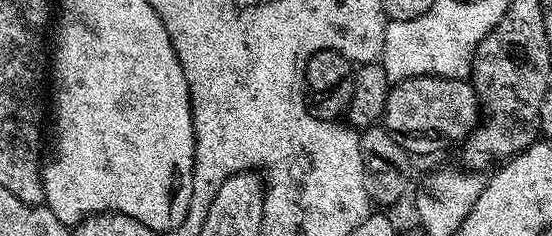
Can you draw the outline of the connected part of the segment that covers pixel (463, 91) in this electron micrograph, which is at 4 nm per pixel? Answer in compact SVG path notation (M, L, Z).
M409 77L406 81L398 81L392 86L385 104L384 128L411 155L417 153L437 153L448 145L456 146L464 142L479 123L483 110L477 100L477 92L468 80L456 81L446 77Z

